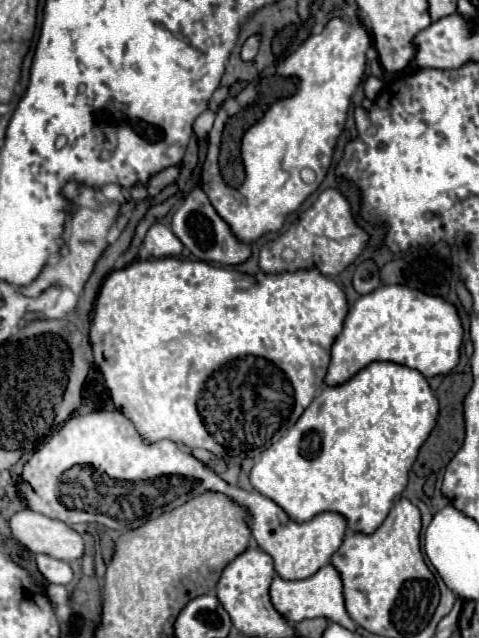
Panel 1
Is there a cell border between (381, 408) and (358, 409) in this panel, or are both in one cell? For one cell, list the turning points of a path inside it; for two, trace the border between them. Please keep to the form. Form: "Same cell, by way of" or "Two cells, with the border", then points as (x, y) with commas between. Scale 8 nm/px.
Same cell, by way of (369, 410)

